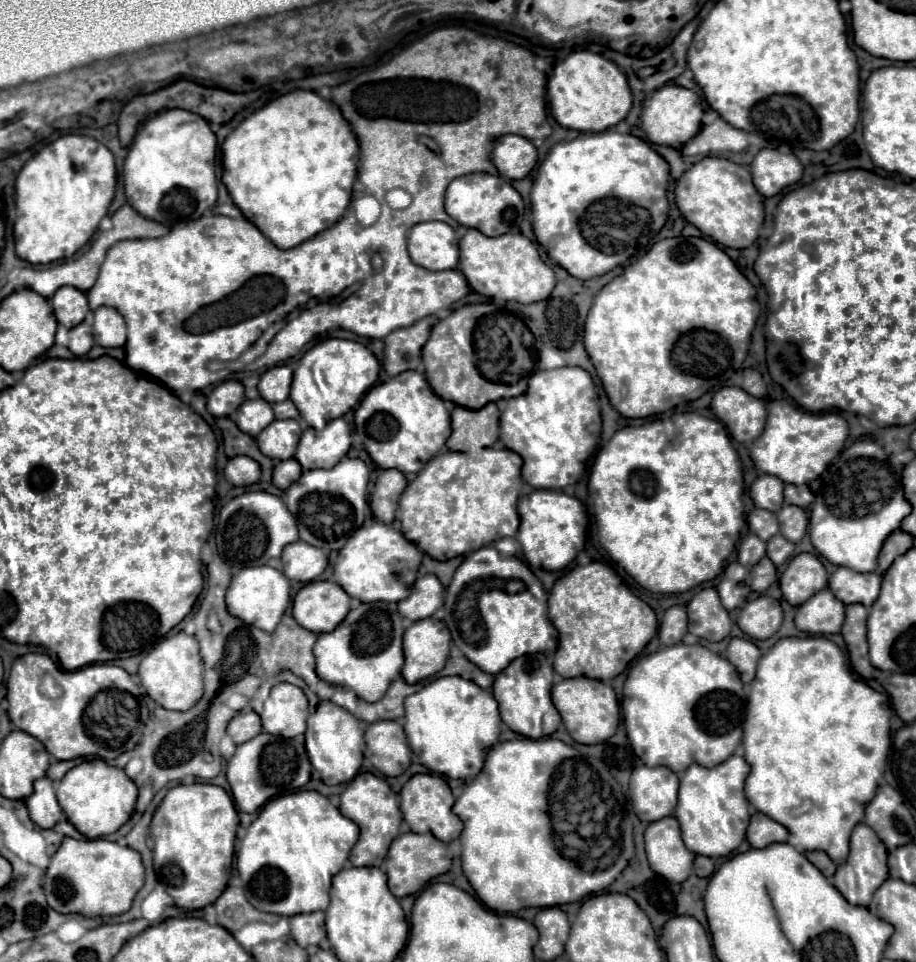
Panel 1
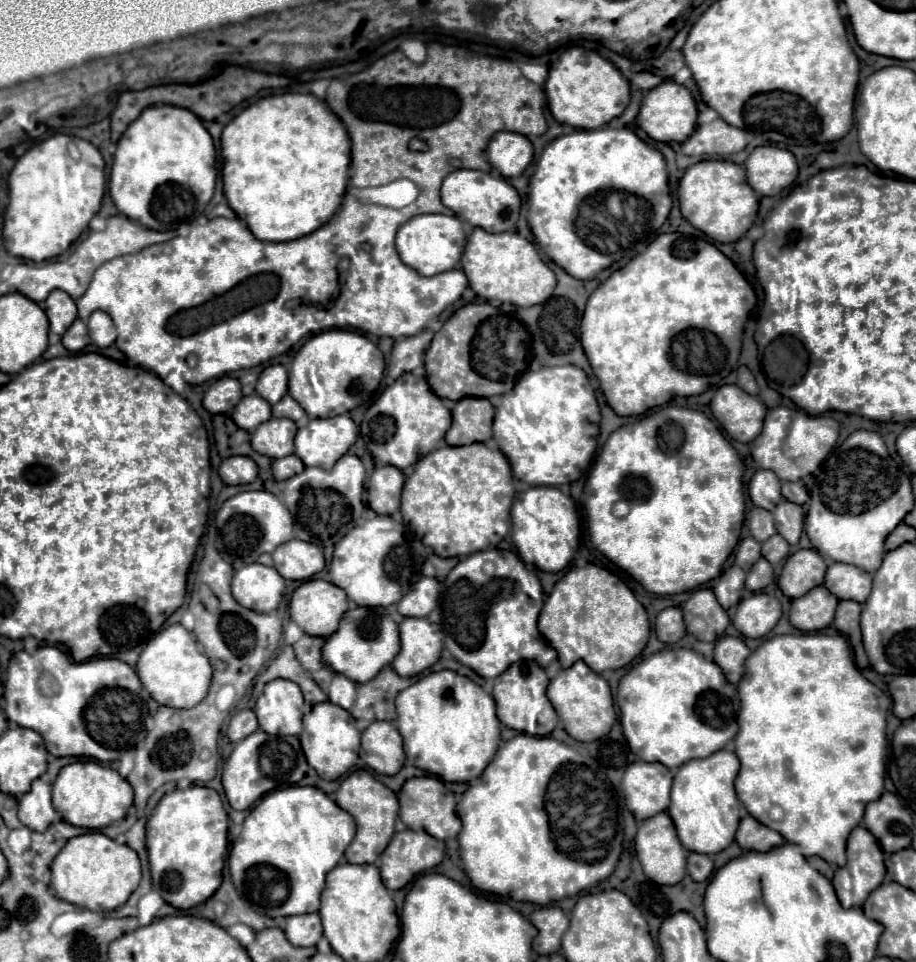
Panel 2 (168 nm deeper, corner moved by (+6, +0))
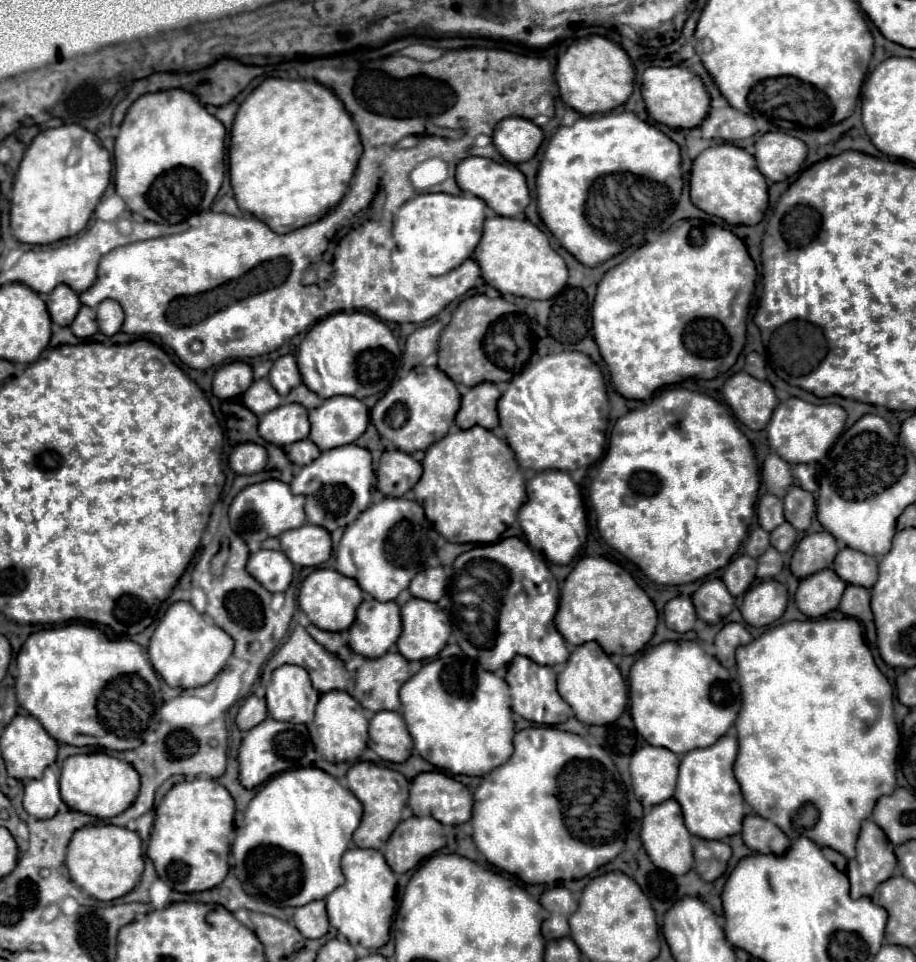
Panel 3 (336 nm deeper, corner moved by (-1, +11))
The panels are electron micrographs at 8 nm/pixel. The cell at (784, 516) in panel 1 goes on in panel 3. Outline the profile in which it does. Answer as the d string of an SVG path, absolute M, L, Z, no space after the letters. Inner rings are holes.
M792 485L788 489L786 497L784 497L784 517L786 517L786 521L798 531L806 531L810 527L814 511L816 511L816 505L814 505L812 493Z

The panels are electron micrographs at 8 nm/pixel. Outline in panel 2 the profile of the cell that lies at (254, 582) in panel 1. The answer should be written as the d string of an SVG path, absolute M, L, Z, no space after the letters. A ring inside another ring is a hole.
M253 562L235 572L231 588L233 598L239 604L245 604L245 608L253 608L255 612L273 612L283 598L285 580L275 568Z

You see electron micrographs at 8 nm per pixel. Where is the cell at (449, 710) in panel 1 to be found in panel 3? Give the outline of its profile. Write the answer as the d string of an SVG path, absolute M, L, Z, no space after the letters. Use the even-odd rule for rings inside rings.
M448 657L426 663L412 679L402 685L400 701L402 715L414 739L416 751L438 769L444 769L452 775L486 775L508 761L512 755L514 721L508 703L508 685L494 673L484 671L474 659Z

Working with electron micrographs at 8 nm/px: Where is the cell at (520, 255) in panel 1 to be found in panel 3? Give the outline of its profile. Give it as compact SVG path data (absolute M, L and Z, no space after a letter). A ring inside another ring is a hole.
M486 219L482 239L474 249L474 259L480 265L484 281L502 295L512 293L528 299L550 299L566 285L568 279L564 259L550 247L548 237L528 219Z

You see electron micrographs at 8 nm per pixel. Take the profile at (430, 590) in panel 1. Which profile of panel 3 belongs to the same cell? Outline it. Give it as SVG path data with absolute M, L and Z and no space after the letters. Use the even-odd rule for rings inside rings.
M428 567L412 579L408 589L414 597L424 597L424 601L438 601L446 589L446 573L442 567Z

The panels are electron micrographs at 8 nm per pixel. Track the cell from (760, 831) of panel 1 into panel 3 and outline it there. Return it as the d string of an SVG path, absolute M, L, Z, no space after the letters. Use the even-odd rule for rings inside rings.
M756 813L744 817L742 839L752 851L758 853L780 855L790 847L790 839L782 833L782 829L770 819L764 819Z

